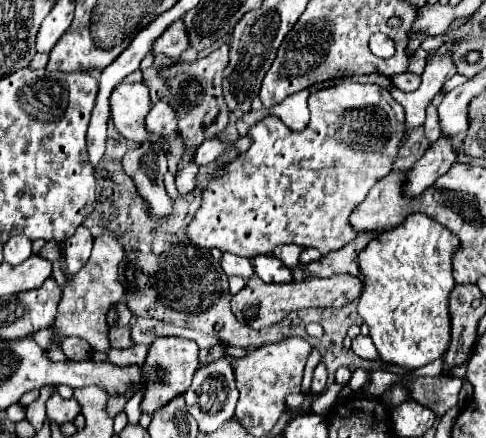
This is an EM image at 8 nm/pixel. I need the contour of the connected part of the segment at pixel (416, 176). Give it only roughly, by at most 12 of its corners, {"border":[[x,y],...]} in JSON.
{"border":[[442,136],[408,172],[406,194],[418,196],[448,172],[458,152]]}

